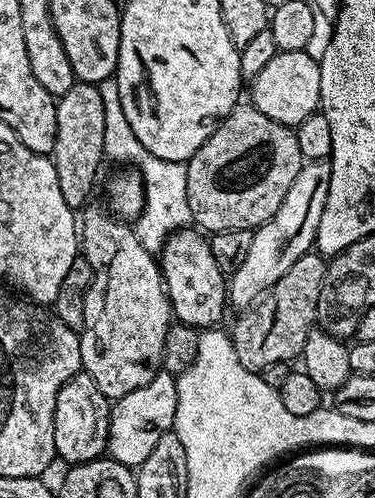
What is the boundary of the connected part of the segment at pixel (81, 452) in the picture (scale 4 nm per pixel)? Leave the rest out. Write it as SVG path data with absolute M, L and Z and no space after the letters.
M81 369L62 389L58 389L58 401L54 405L54 449L61 460L65 459L65 464L75 465L94 461L101 458L108 450L108 430L112 420L112 407L110 400L94 385L94 377L90 377L88 372Z

